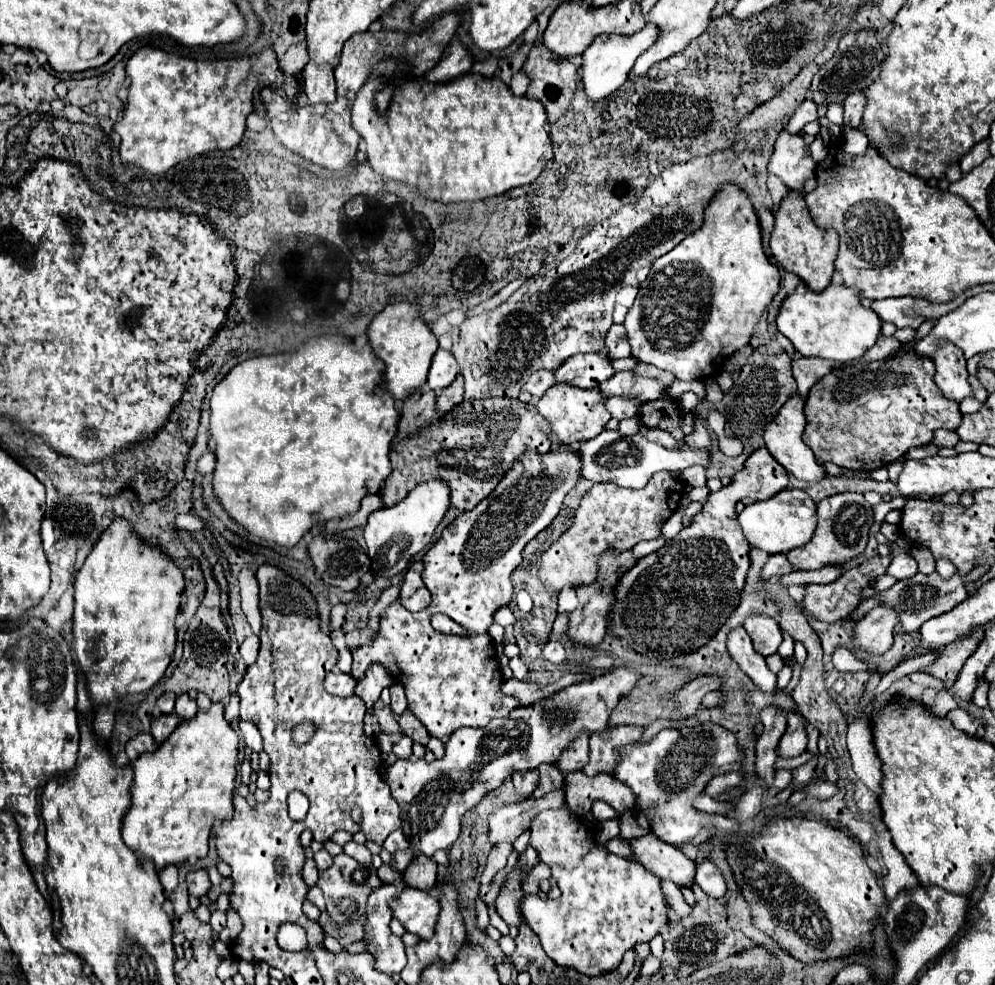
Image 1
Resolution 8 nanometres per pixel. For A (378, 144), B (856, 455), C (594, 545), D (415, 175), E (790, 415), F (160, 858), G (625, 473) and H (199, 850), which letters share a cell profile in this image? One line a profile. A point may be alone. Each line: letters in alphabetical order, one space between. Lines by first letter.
A D
B
C
E
F H
G

